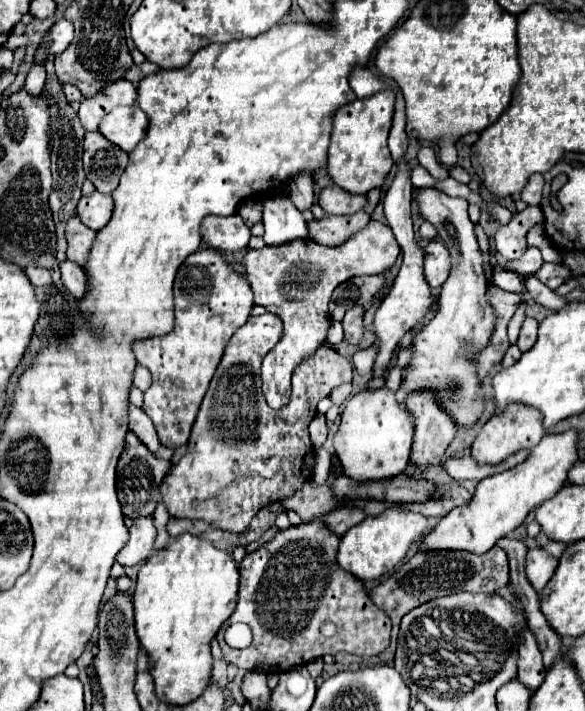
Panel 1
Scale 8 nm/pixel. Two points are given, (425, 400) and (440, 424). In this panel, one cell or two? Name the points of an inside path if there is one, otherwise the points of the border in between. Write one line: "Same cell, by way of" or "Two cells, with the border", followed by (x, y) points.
Same cell, by way of (433, 412)

